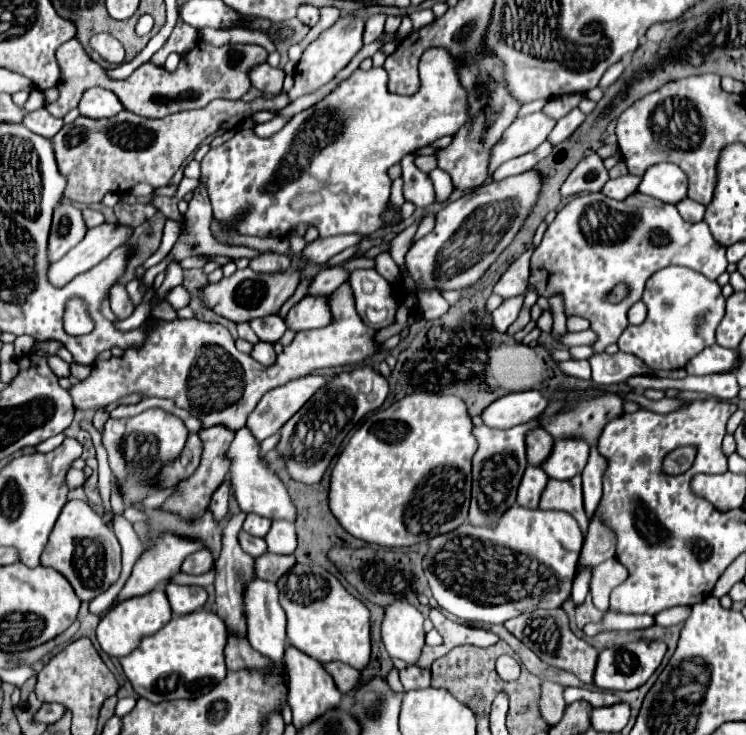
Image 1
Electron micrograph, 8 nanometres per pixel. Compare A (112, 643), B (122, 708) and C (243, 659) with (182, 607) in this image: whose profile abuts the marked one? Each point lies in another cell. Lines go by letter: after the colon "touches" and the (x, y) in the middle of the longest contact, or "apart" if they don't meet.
A: touches (168, 600)
B: apart
C: apart

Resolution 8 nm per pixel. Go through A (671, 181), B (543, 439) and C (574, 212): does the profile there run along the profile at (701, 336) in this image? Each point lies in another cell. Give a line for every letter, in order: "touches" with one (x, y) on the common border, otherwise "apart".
A: apart
B: apart
C: touches (679, 266)

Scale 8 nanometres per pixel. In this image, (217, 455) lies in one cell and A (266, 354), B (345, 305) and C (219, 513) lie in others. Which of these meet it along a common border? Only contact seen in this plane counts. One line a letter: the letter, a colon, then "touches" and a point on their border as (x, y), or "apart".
A: apart
B: touches (219, 426)
C: touches (214, 492)

